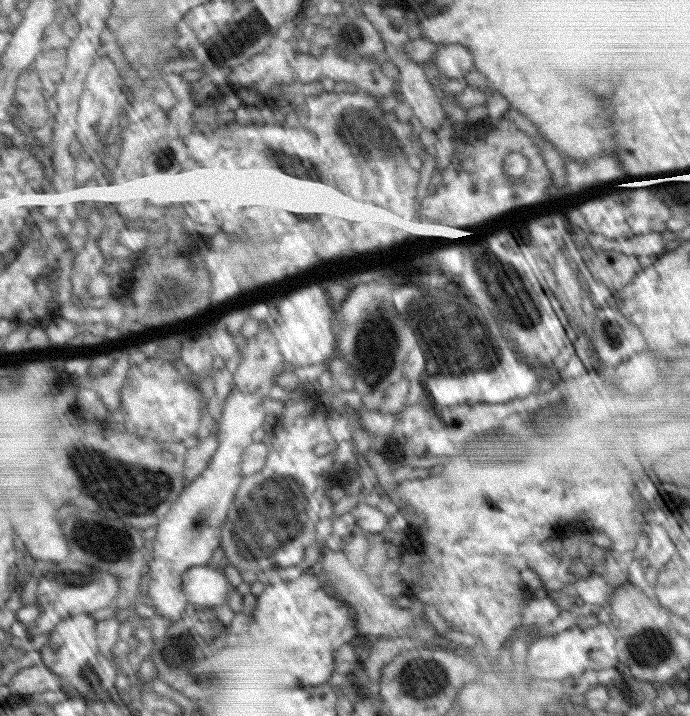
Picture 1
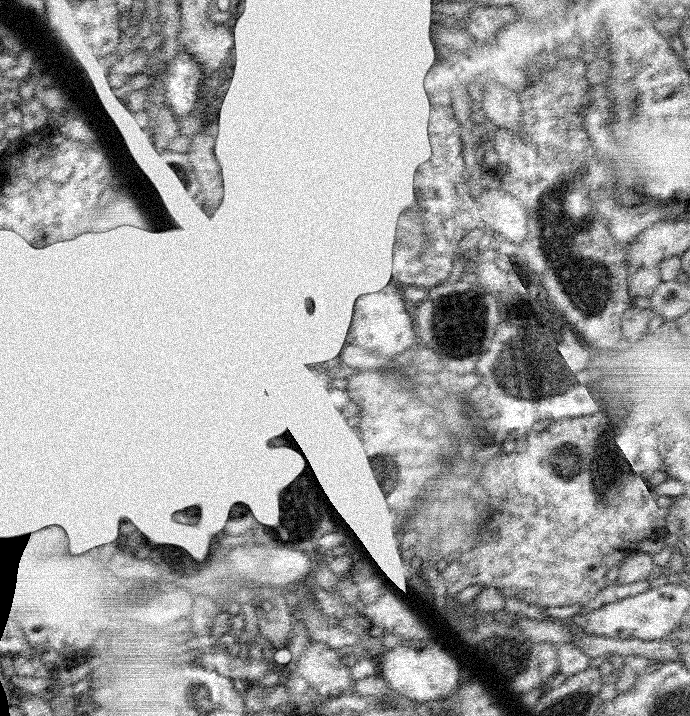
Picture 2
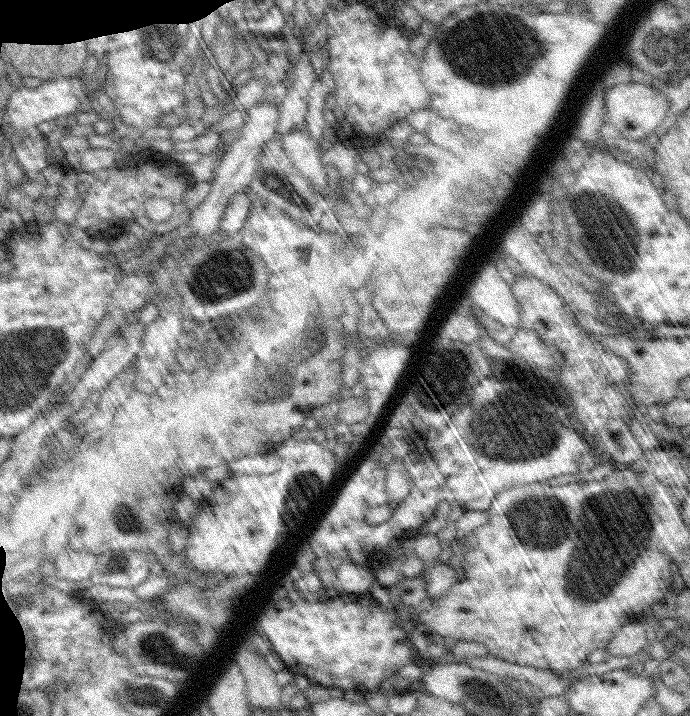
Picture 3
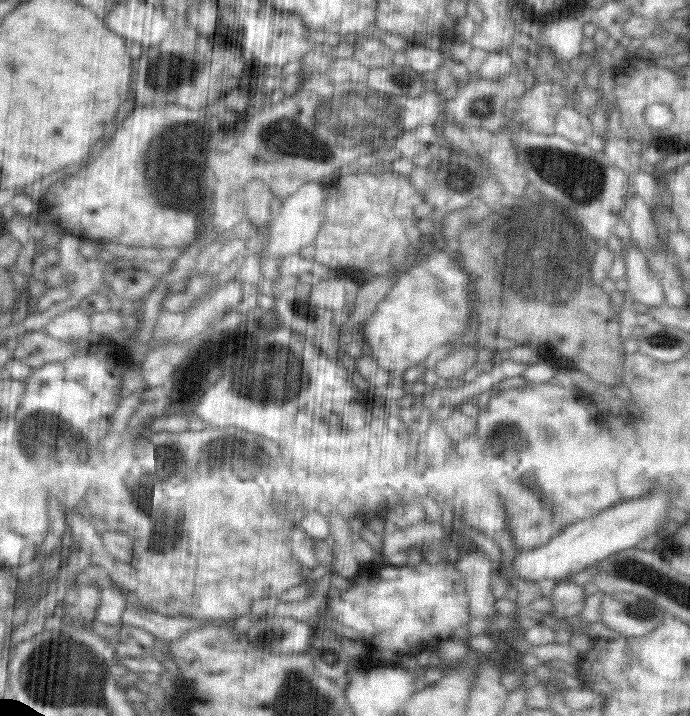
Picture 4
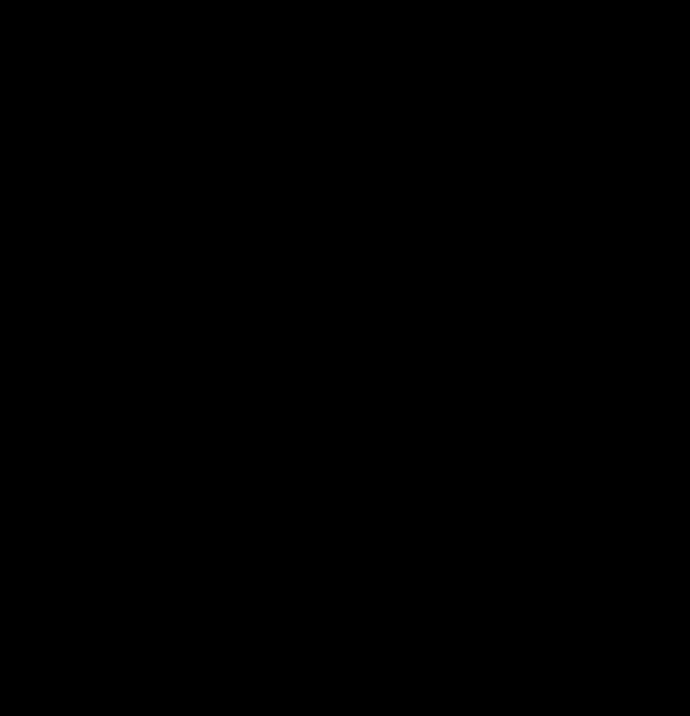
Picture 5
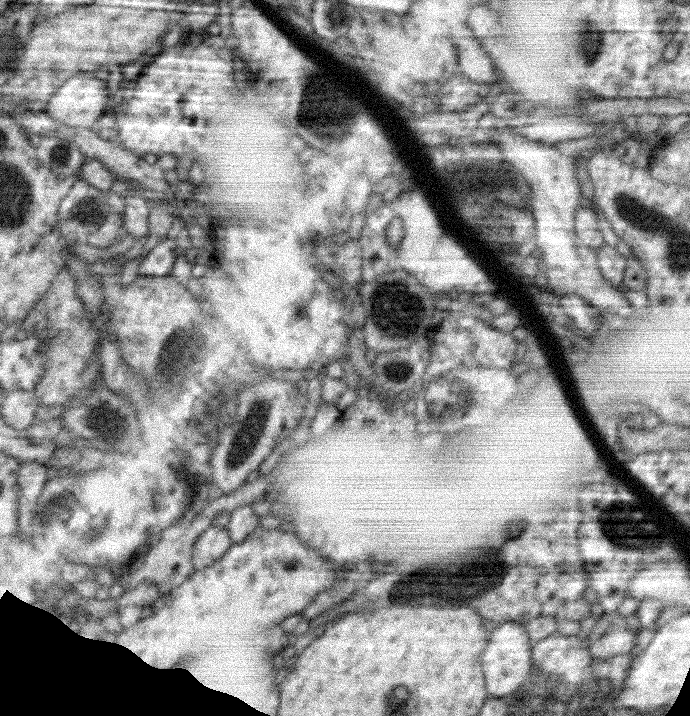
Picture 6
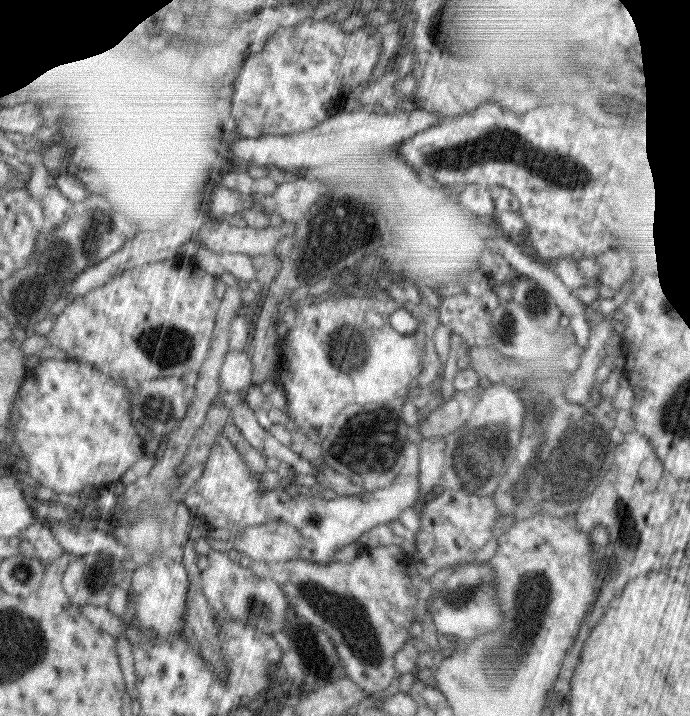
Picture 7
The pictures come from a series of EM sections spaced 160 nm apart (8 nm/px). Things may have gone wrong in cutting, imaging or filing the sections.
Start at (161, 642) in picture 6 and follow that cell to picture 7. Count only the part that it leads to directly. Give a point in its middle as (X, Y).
(546, 576)

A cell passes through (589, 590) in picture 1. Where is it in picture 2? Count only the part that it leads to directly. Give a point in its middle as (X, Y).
(653, 615)

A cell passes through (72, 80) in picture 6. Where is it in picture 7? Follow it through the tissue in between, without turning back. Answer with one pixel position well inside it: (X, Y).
(6, 511)

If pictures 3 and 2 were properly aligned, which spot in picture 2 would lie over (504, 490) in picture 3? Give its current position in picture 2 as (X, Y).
(521, 423)

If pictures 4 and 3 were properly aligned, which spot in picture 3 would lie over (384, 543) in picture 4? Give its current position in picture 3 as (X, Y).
(346, 573)

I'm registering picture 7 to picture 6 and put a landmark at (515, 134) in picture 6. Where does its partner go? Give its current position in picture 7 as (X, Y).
(311, 188)

